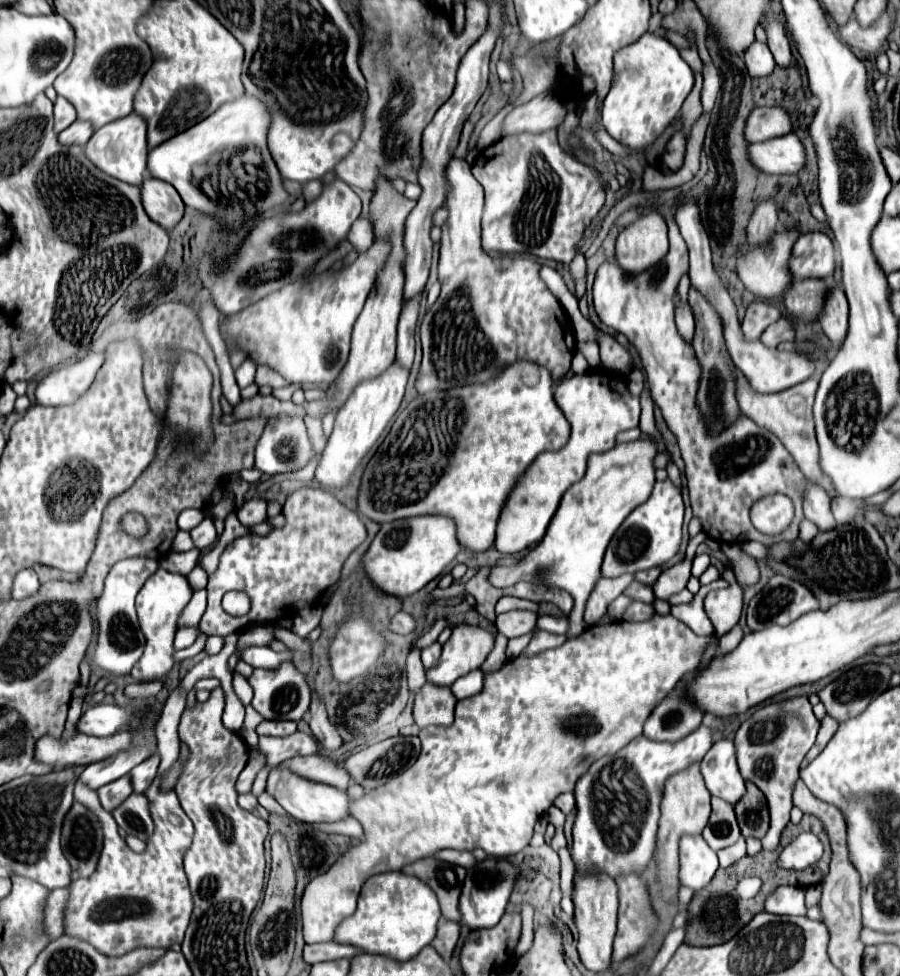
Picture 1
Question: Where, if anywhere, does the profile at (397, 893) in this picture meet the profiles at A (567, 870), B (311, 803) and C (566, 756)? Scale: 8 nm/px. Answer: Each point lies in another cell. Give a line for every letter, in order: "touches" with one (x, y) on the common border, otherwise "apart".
A: apart
B: apart
C: touches (358, 897)

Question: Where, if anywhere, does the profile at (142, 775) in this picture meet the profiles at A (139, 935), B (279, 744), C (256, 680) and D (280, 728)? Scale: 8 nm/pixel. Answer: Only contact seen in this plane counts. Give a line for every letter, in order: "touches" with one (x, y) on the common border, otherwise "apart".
A: touches (157, 770)
B: apart
C: apart
D: apart

